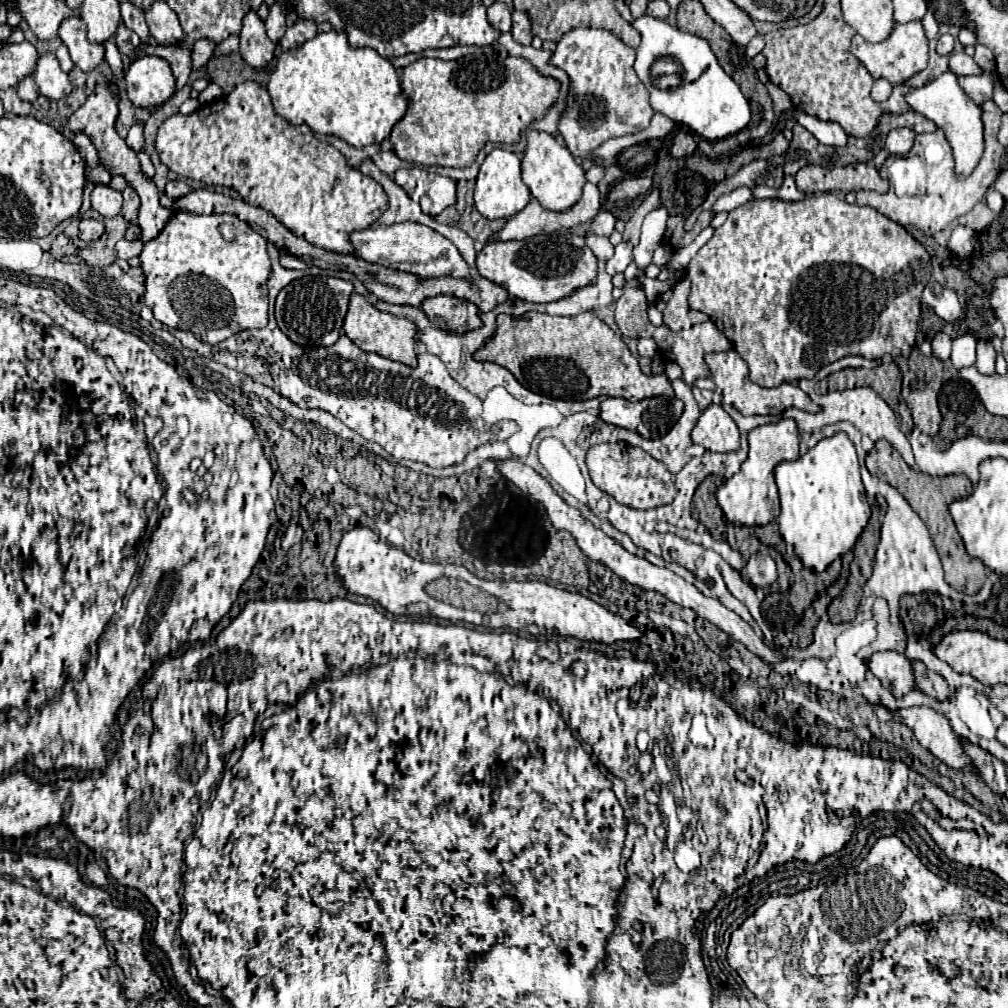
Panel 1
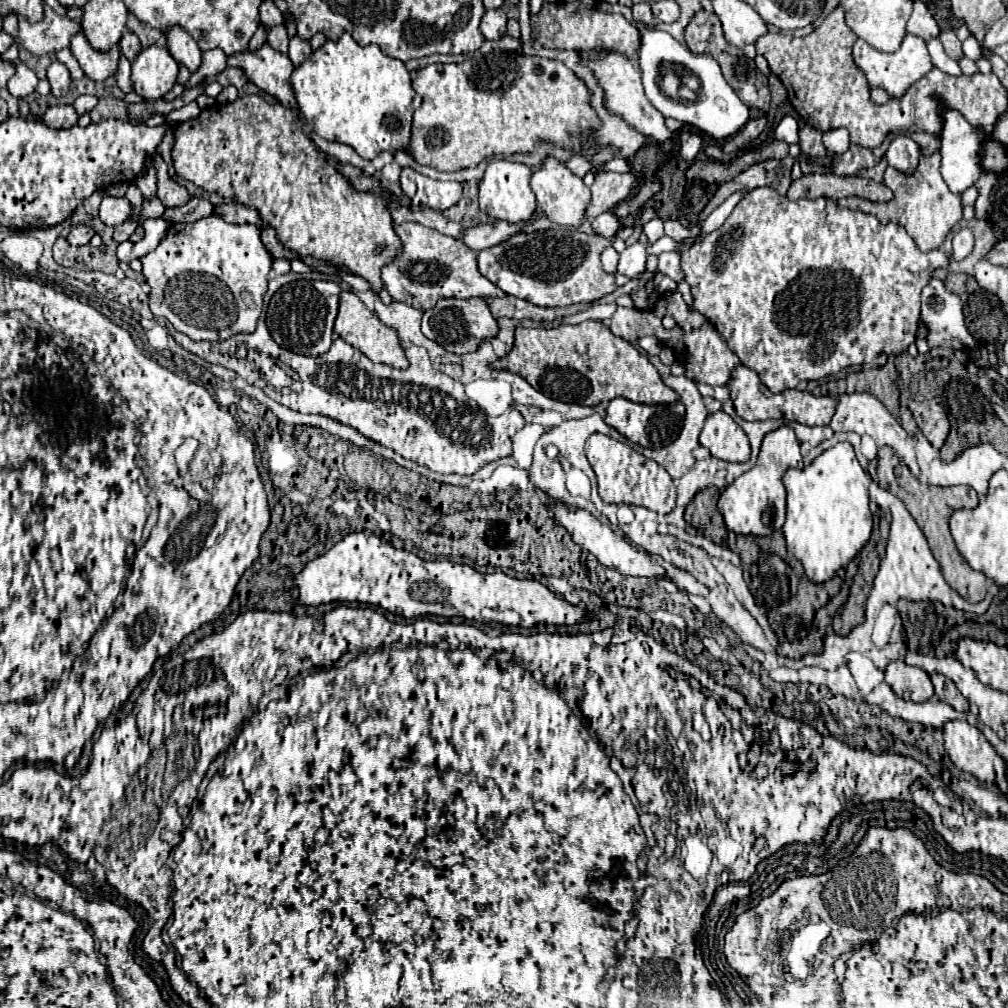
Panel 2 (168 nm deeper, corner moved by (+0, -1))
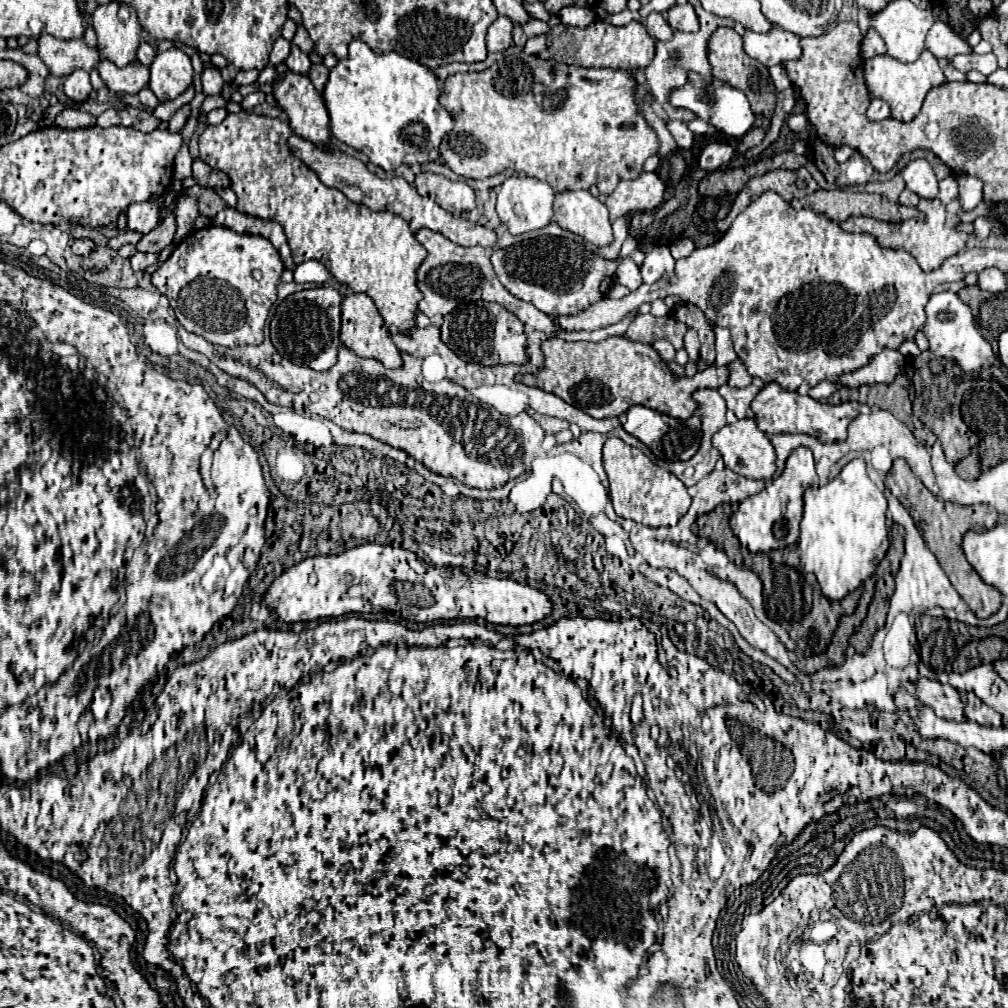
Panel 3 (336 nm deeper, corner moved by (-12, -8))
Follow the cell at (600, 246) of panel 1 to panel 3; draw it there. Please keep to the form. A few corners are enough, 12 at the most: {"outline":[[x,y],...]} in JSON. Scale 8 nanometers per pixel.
{"outline":[[632,258],[620,262],[614,280],[636,290],[642,284]]}

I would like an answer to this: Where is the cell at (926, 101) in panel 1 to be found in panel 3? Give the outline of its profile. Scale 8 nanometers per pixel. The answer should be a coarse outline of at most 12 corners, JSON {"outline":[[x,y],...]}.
{"outline":[[970,174],[954,176],[960,204],[972,210],[982,202],[982,182]]}

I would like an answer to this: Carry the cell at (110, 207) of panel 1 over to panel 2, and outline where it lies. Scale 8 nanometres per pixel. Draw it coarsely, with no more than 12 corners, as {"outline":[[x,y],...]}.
{"outline":[[104,197],[100,219],[120,225],[132,213],[126,197]]}

